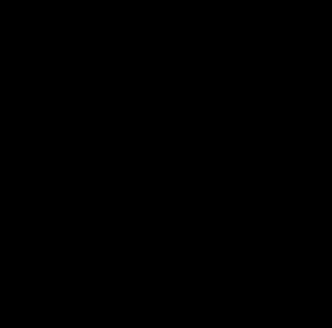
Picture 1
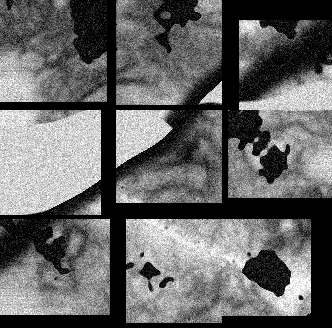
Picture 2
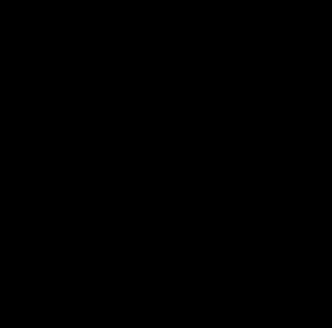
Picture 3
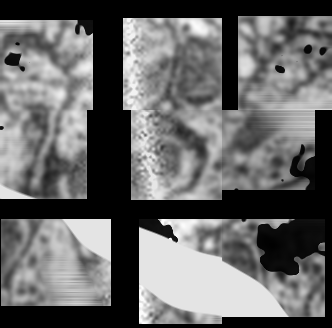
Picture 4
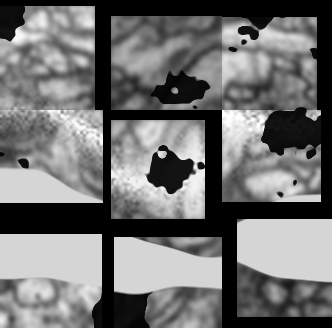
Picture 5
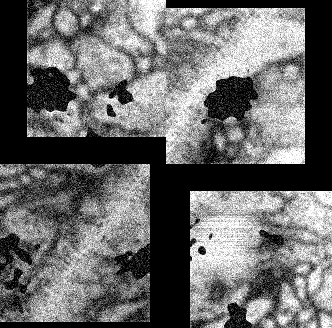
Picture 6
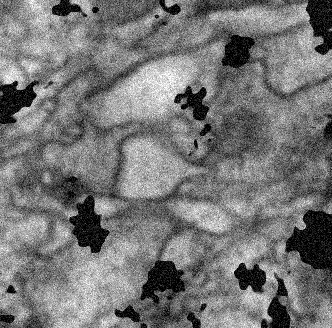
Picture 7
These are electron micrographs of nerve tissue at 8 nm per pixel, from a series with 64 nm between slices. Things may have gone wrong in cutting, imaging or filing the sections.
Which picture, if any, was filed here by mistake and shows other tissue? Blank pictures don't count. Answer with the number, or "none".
4

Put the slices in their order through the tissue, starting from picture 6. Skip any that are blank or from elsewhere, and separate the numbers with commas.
6, 2, 7, 5

